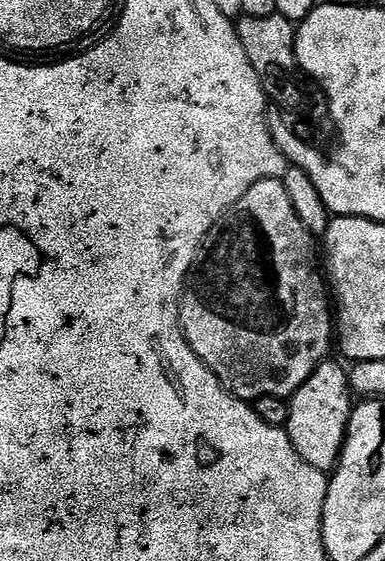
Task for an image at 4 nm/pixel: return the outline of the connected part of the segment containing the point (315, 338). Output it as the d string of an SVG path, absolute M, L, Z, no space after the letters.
M278 177L273 179L261 179L233 203L213 223L209 235L199 248L199 254L195 256L194 263L191 264L191 272L187 275L187 283L183 287L183 296L179 298L179 325L183 329L185 339L189 347L213 371L213 375L223 384L223 388L233 396L239 397L248 403L254 403L265 395L273 395L284 399L290 398L291 394L297 392L313 375L313 371L321 362L328 360L333 353L333 305L329 300L329 285L321 272L321 261L315 258L316 238L312 237L311 232L297 219L297 211L293 211L293 203L289 199L289 193L285 191L282 180Z

